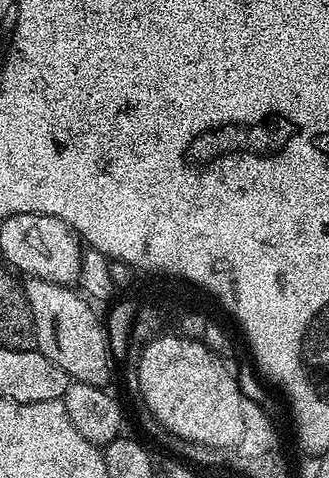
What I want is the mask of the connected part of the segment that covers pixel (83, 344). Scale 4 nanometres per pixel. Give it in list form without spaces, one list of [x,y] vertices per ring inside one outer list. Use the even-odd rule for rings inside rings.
[[[39,277],[29,278],[24,290],[34,320],[37,352],[52,359],[74,381],[109,386],[112,356],[103,318],[94,314],[95,306],[77,288],[48,283]]]

